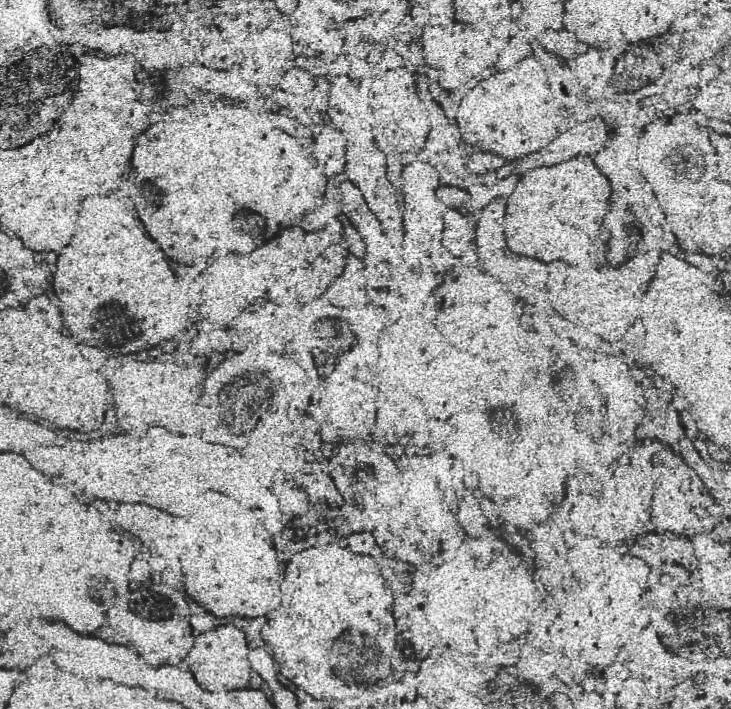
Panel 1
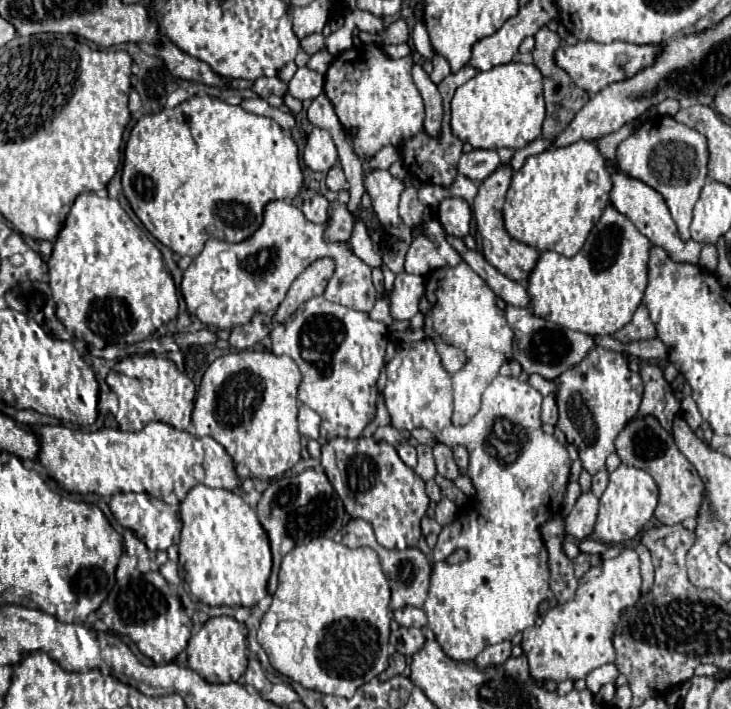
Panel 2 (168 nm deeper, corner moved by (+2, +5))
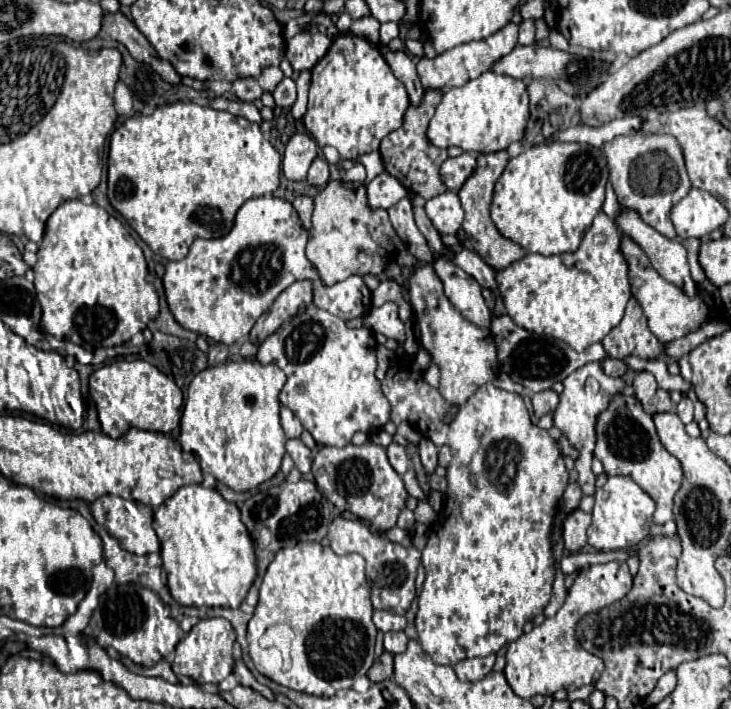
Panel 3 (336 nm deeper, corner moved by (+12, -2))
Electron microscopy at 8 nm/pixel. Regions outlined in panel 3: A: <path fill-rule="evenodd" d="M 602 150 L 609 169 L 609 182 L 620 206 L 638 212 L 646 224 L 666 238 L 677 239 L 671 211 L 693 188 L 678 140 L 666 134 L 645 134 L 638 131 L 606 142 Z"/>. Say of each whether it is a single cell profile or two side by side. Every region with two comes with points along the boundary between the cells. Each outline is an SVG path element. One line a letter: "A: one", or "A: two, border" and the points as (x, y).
A: one

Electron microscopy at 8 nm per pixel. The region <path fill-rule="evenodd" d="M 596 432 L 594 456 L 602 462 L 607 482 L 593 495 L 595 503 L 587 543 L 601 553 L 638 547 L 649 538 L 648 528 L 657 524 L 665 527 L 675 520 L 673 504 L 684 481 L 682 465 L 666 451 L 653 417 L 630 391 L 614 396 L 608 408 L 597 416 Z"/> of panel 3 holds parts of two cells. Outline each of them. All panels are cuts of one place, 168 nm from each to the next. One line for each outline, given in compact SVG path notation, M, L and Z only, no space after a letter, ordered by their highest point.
M626 391L617 394L608 408L597 416L597 441L594 456L602 462L607 476L630 476L640 488L654 500L655 511L652 526L667 526L674 521L674 498L684 481L683 468L679 460L669 454L660 442L653 417L643 410L641 402Z
M607 476L607 482L594 493L595 503L592 509L592 521L587 531L587 543L596 551L608 552L638 547L649 538L653 528L655 503L639 484L630 476Z

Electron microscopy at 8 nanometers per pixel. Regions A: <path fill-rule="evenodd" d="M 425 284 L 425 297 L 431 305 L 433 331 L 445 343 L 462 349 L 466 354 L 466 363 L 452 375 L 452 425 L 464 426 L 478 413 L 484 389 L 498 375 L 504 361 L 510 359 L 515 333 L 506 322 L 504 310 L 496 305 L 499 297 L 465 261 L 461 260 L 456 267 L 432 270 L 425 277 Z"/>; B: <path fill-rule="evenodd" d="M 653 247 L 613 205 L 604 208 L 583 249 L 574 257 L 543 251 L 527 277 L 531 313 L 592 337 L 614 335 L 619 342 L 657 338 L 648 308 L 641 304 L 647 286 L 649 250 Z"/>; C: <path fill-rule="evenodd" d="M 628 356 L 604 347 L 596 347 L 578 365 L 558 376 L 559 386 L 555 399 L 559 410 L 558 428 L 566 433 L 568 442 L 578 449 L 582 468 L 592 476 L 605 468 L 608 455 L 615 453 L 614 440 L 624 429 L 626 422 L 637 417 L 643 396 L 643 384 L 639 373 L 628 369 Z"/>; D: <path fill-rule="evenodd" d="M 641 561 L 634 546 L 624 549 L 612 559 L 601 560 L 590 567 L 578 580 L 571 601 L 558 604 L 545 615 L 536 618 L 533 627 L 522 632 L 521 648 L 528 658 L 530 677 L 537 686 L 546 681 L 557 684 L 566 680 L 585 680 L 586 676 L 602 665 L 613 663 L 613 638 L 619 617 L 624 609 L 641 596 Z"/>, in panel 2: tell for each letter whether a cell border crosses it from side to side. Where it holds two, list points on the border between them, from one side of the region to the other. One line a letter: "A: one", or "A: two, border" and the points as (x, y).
A: one
B: two, border (641, 304), (633, 312), (631, 319), (613, 334)
C: one
D: one

